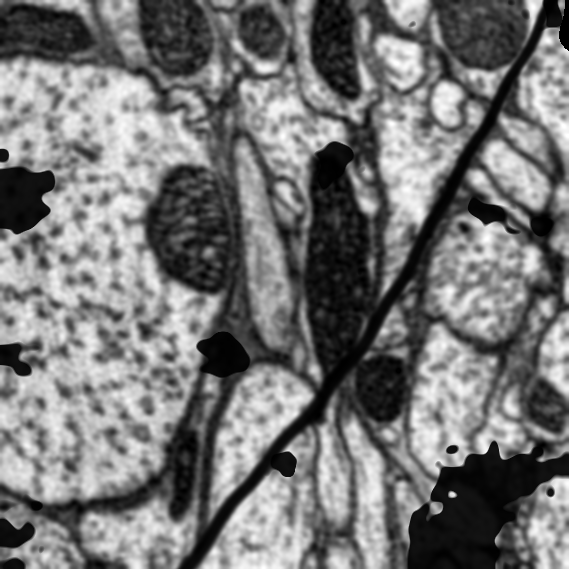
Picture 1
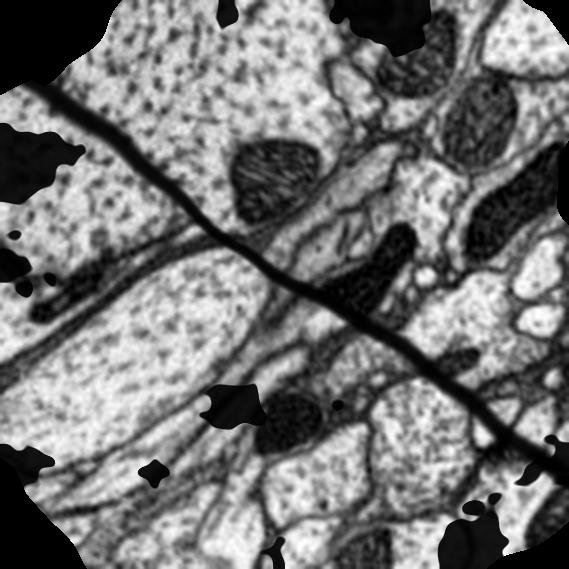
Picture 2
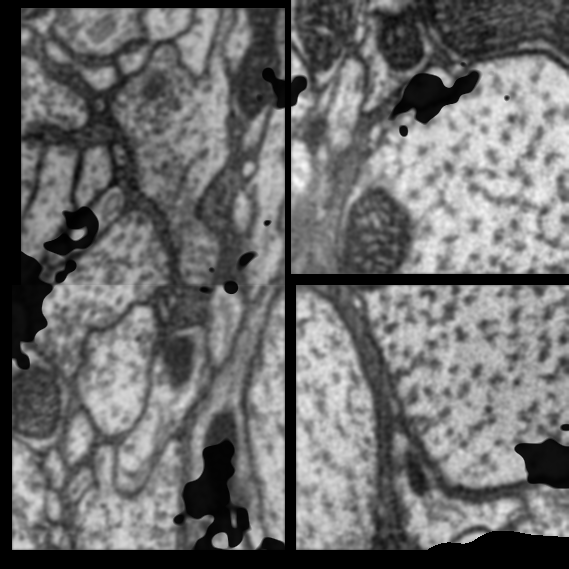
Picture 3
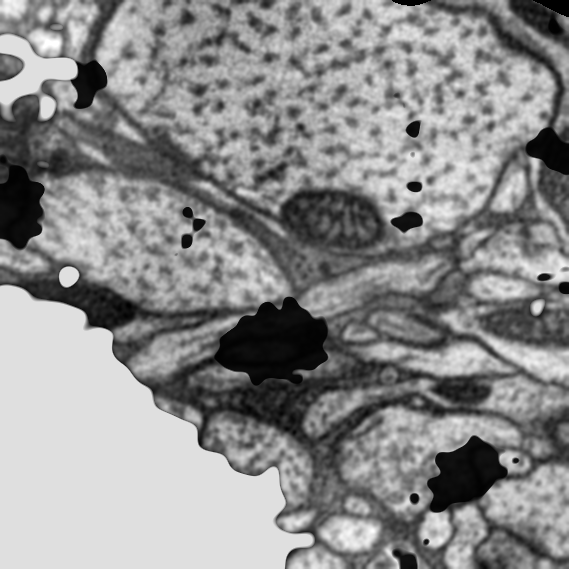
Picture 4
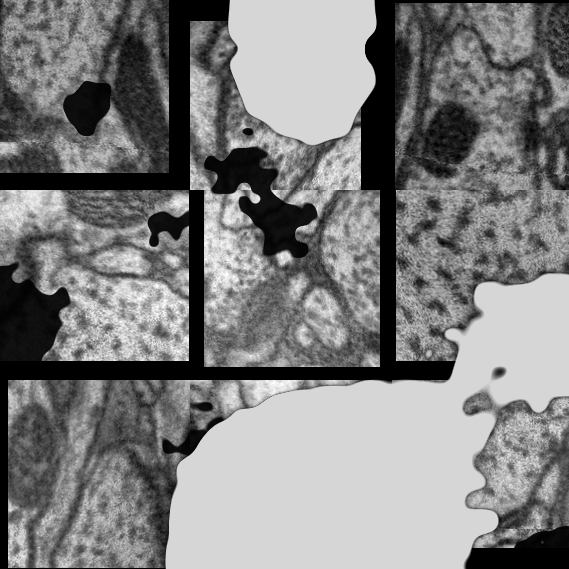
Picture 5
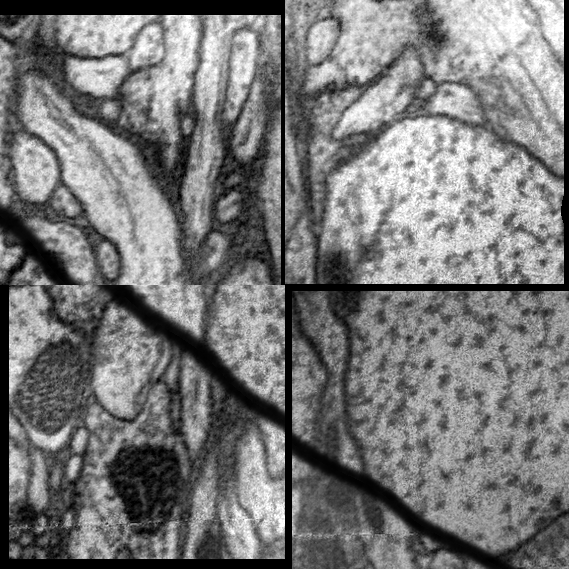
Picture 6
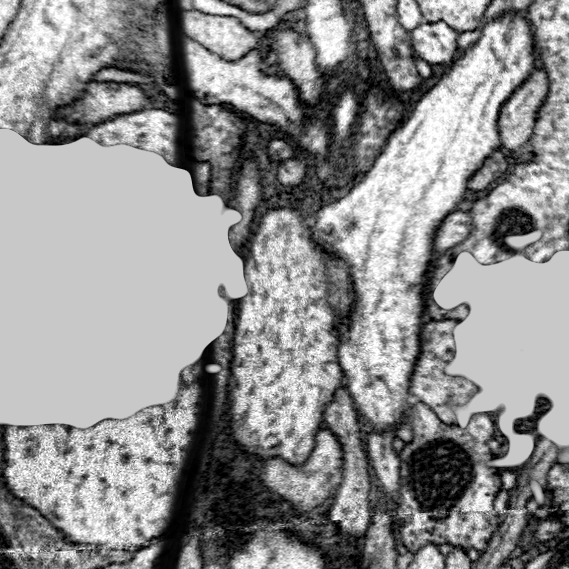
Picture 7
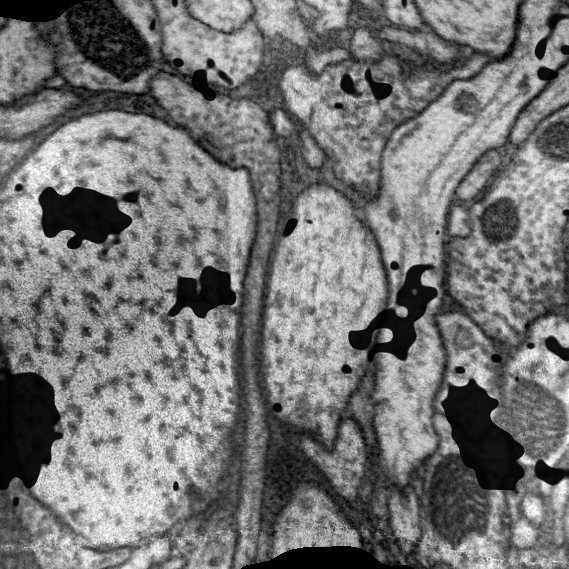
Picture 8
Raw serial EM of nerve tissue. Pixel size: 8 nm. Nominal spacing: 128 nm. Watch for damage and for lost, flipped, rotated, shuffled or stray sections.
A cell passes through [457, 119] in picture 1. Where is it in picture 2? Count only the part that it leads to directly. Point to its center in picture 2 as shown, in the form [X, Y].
[541, 321]

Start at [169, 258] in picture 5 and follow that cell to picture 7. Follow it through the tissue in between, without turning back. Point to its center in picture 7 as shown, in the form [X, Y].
[112, 76]

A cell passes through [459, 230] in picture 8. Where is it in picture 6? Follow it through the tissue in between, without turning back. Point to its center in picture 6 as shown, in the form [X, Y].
[108, 259]

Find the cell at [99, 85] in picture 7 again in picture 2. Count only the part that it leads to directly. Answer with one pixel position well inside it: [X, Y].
[353, 91]

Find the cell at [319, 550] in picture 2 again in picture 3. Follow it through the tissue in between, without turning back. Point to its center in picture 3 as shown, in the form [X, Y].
[78, 445]

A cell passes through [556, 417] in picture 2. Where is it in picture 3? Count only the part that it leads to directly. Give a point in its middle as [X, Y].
[48, 217]

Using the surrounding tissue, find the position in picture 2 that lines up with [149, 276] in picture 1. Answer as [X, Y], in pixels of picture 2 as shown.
[210, 162]

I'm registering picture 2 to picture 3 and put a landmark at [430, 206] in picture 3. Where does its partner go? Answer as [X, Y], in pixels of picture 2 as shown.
[256, 129]

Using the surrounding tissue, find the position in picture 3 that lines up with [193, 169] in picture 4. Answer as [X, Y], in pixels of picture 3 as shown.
[382, 387]

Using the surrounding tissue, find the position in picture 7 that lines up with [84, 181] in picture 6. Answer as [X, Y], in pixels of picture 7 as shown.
[463, 145]

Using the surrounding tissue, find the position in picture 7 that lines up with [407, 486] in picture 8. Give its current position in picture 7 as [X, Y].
[396, 466]

